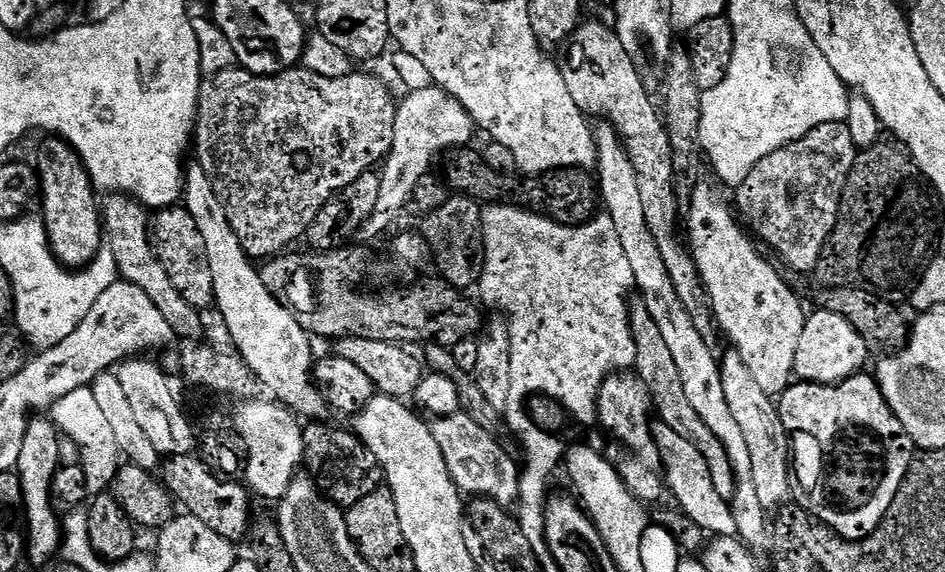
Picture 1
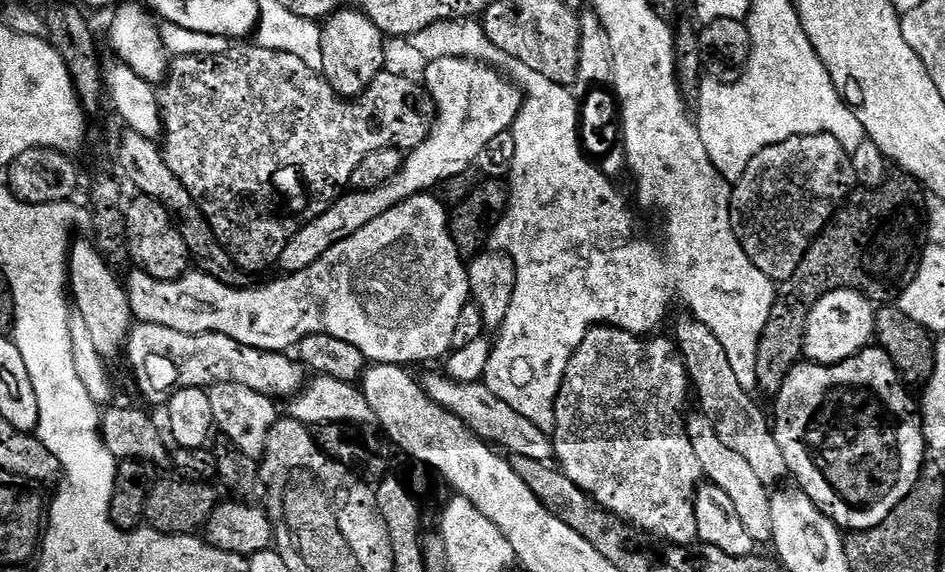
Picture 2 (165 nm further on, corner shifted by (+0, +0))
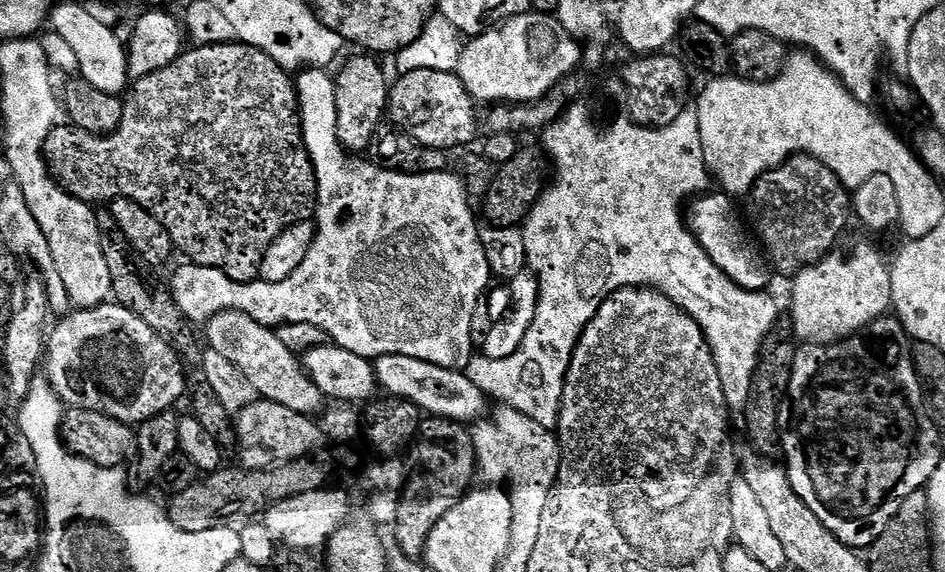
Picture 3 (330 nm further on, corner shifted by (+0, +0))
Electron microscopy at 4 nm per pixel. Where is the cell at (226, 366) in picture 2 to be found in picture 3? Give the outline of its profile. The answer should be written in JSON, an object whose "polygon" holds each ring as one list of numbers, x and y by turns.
{"polygon":[[109,302,99,304,96,308,69,311,61,320,64,321,53,332,51,329,46,340,46,380,55,388,56,395,65,405,96,411,129,426,139,426,143,420,169,411,173,407,172,403,180,395,185,395,184,368,176,357,177,349,164,341,150,326,146,326,130,309]]}

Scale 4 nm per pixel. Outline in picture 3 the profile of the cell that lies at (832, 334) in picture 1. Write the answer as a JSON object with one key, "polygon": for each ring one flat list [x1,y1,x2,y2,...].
{"polygon":[[856,244,849,252,836,252,837,250,829,251,827,254,820,257,815,264,810,264,802,271,796,273,791,277,790,284,792,284,792,328,796,331,796,336,800,342,804,344,837,344,840,340,845,340,848,336,852,336,855,332,861,332,868,324,873,324,879,320,881,316,885,315,892,308,892,287,890,286,890,278,892,273,889,265,884,264,884,260,871,248,868,244]]}

